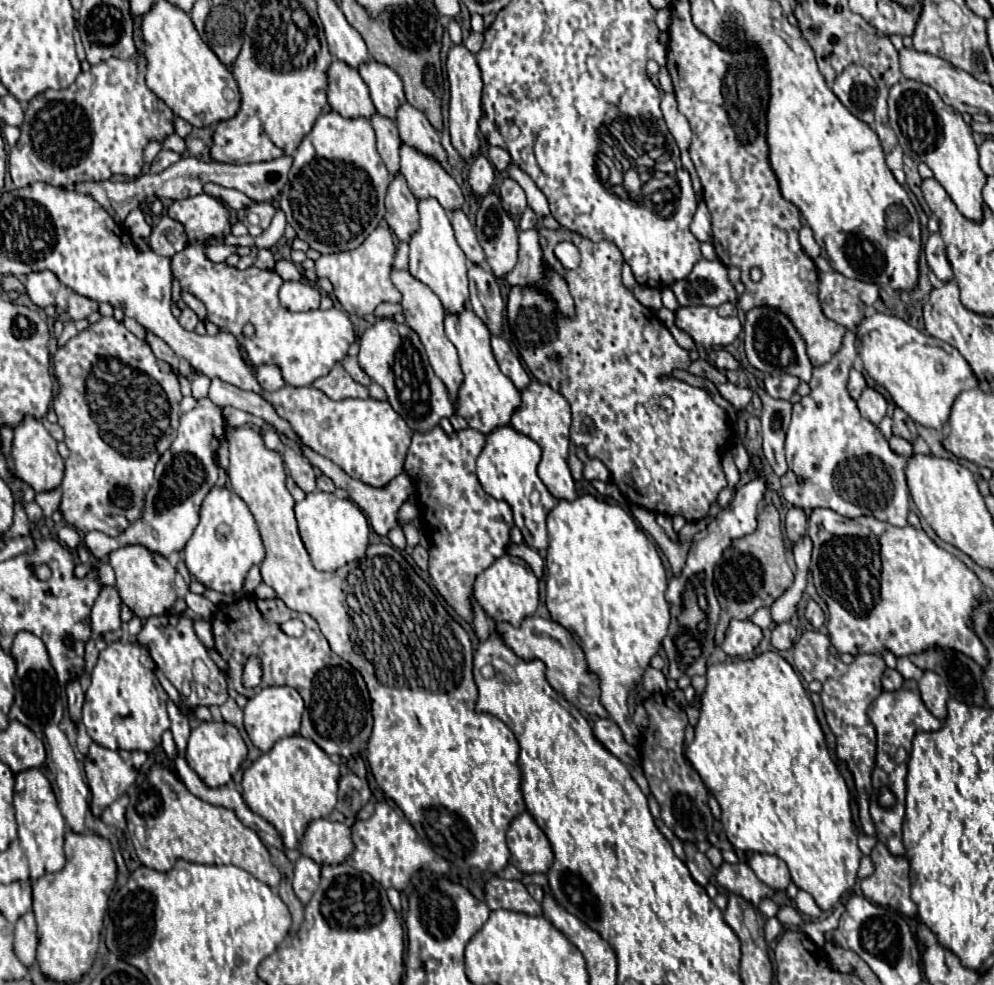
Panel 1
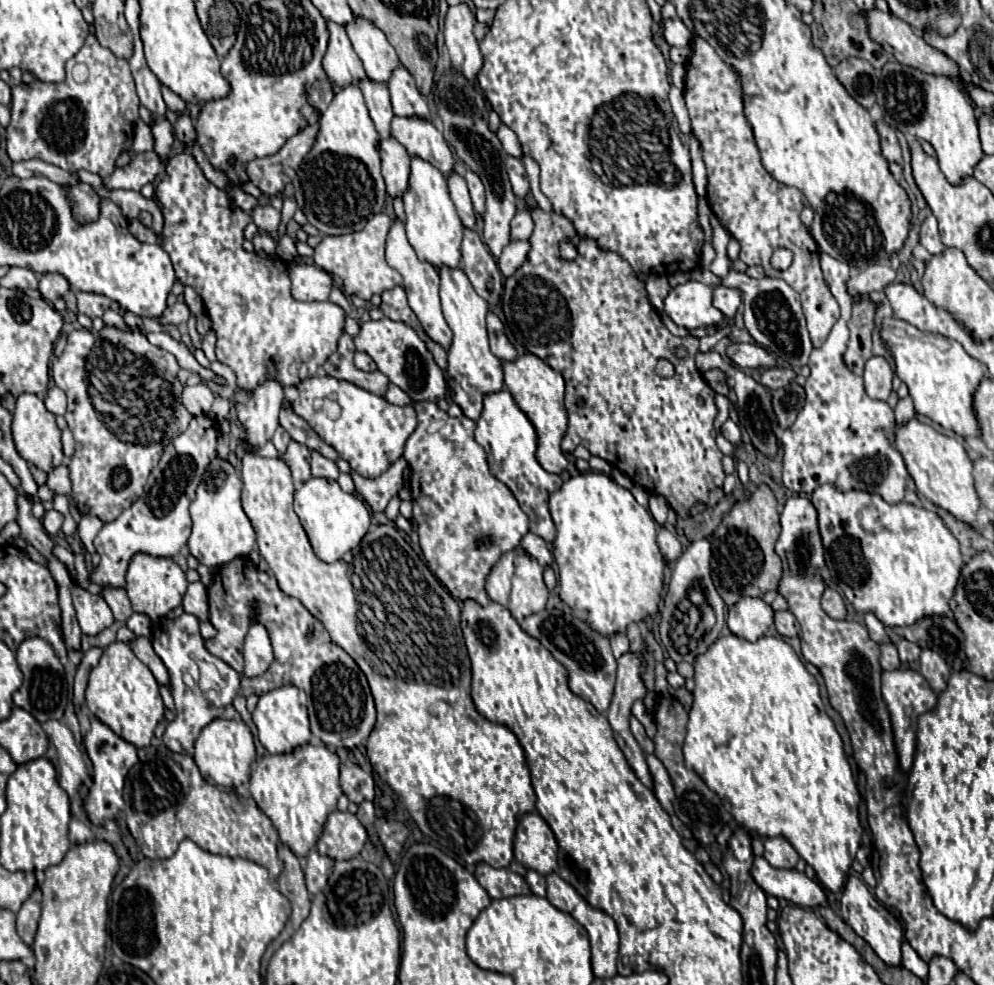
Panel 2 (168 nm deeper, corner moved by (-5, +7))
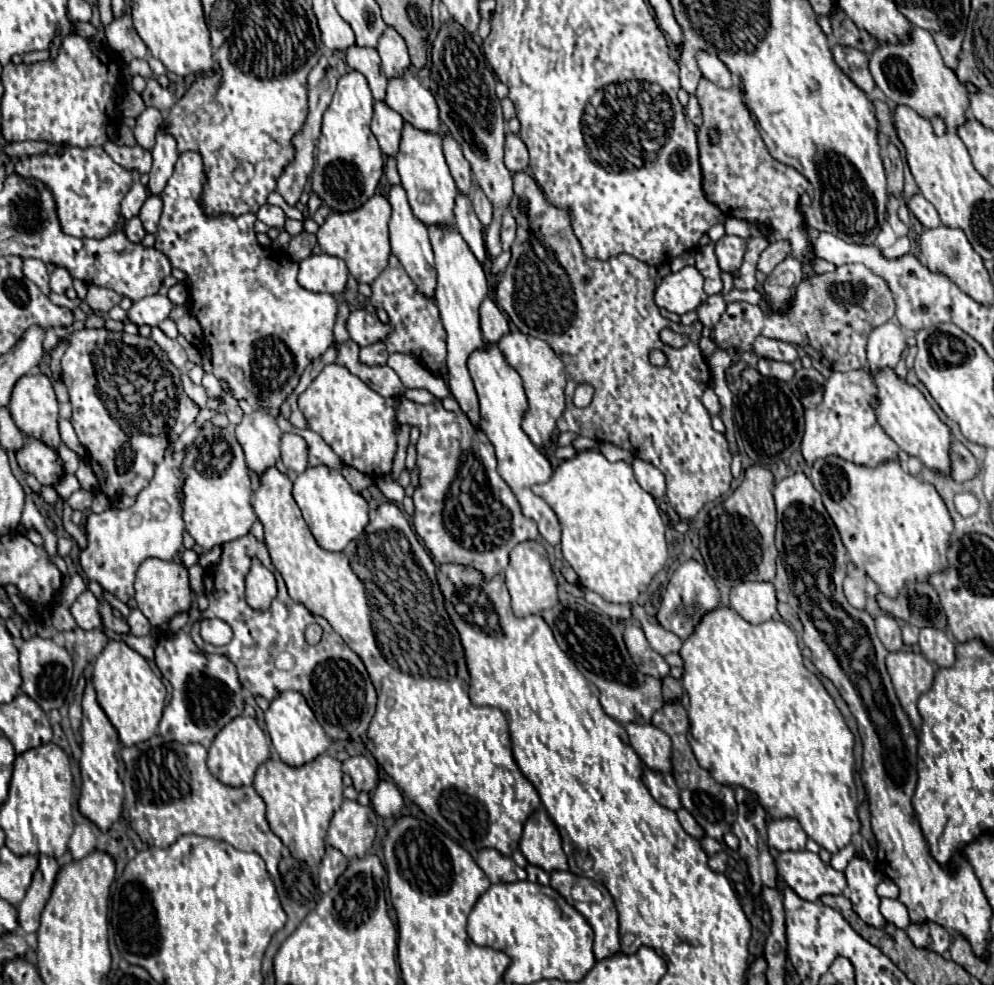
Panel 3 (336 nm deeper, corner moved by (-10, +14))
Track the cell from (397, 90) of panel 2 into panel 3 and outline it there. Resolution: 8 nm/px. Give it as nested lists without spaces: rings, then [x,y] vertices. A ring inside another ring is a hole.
[[[387,28],[387,32],[381,36],[377,52],[387,78],[401,78],[413,66],[405,40],[393,28]]]

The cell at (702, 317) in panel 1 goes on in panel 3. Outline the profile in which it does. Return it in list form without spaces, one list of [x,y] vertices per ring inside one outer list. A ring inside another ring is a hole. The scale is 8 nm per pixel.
[[[685,266],[679,272],[671,272],[657,286],[655,304],[679,316],[695,312],[701,304],[707,302],[703,282],[705,280],[695,266]]]

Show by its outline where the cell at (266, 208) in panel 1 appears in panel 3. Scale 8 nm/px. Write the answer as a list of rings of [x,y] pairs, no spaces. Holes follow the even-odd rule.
[[[265,204],[263,208],[259,208],[257,218],[261,222],[265,222],[267,226],[271,226],[271,228],[283,228],[283,224],[285,224],[283,210],[277,208],[277,206],[271,206],[271,204]]]

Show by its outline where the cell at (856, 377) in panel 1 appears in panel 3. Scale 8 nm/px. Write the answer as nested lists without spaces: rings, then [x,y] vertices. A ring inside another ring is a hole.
[[[845,264],[843,268],[837,268],[831,274],[819,274],[815,280],[803,280],[797,288],[795,294],[795,304],[789,308],[789,312],[767,312],[763,316],[763,310],[753,304],[745,302],[733,302],[727,304],[725,314],[721,316],[719,324],[715,326],[715,342],[721,346],[721,350],[727,348],[737,348],[739,352],[749,352],[751,344],[757,336],[767,336],[783,342],[793,342],[803,346],[803,350],[819,360],[825,368],[829,370],[857,370],[857,368],[867,368],[867,358],[865,358],[865,348],[867,348],[867,338],[873,328],[883,326],[895,316],[895,300],[891,296],[891,290],[879,276],[875,276],[865,264]]]

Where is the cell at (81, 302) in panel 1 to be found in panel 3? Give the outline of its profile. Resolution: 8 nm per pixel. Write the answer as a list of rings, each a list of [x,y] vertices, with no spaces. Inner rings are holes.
[[[93,284],[89,286],[87,298],[85,298],[85,302],[89,304],[91,310],[99,310],[99,312],[105,312],[105,314],[107,314],[115,304],[119,304],[119,300],[121,300],[119,294],[111,292],[109,288],[93,286]]]

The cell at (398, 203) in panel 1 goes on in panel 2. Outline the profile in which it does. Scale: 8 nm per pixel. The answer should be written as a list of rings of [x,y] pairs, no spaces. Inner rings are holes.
[[[394,137],[380,139],[378,145],[382,161],[382,177],[386,181],[386,191],[390,197],[402,197],[408,187],[410,177],[410,157],[400,141]]]

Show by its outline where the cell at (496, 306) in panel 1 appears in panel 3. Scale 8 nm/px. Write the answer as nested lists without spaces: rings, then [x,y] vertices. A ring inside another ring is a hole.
[[[459,194],[457,200],[455,200],[455,226],[457,226],[459,234],[463,236],[463,240],[469,244],[475,258],[481,264],[485,264],[489,260],[489,256],[487,256],[487,250],[485,250],[483,226],[481,226],[479,218],[473,212],[471,200],[467,196],[463,196],[463,194]]]

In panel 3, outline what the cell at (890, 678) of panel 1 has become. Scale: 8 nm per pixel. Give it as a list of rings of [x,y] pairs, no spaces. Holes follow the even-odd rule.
[[[879,616],[875,618],[875,624],[877,624],[877,634],[883,646],[889,652],[899,652],[903,648],[903,640],[901,640],[901,628],[897,620],[891,616]]]

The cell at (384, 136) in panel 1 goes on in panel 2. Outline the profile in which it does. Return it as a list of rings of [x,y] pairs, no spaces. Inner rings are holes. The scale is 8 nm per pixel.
[[[360,79],[358,87],[364,93],[366,99],[366,107],[370,111],[370,117],[376,125],[376,131],[380,133],[382,139],[390,137],[390,121],[394,117],[392,113],[392,105],[390,105],[390,95],[388,95],[388,87],[386,83],[374,83],[372,79]]]

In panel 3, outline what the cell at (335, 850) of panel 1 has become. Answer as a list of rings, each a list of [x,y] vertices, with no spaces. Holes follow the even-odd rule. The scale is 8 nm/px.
[[[345,800],[331,818],[325,842],[343,852],[347,860],[365,856],[373,846],[377,828],[377,814],[369,806]]]

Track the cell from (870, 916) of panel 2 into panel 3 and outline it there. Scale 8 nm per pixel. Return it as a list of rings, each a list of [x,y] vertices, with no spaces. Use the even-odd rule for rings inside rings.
[[[853,858],[845,868],[847,886],[851,890],[849,900],[853,904],[853,912],[873,928],[885,928],[885,918],[879,910],[881,898],[877,896],[875,888],[879,882],[879,872],[867,860]]]

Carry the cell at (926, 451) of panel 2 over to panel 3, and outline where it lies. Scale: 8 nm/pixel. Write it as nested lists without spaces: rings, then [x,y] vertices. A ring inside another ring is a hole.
[[[883,372],[883,376],[875,376],[879,388],[879,404],[877,404],[877,420],[883,430],[897,442],[897,446],[915,456],[927,466],[929,470],[951,476],[951,444],[953,436],[945,422],[939,420],[935,410],[929,406],[925,396],[915,388],[909,386],[905,380],[899,380],[895,372]]]

